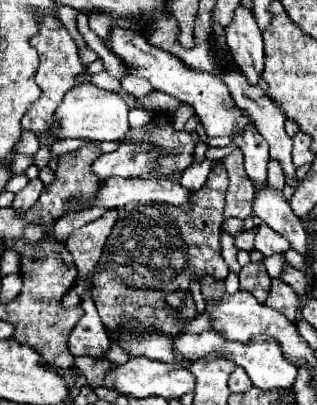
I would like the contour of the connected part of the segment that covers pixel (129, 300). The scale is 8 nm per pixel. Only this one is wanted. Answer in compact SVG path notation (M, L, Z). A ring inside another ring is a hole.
M218 160L206 184L196 192L192 214L180 214L174 206L160 204L128 204L116 208L118 220L98 262L100 270L92 276L92 298L110 336L130 318L138 320L138 330L160 330L172 336L180 334L182 328L176 326L172 318L176 310L166 306L164 290L188 290L190 280L202 274L212 274L216 278L228 276L230 270L222 258L220 246L226 188L228 176L222 160Z

